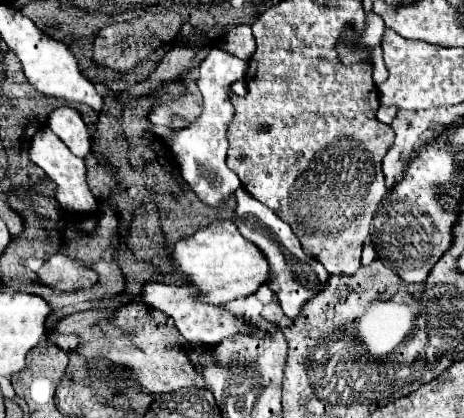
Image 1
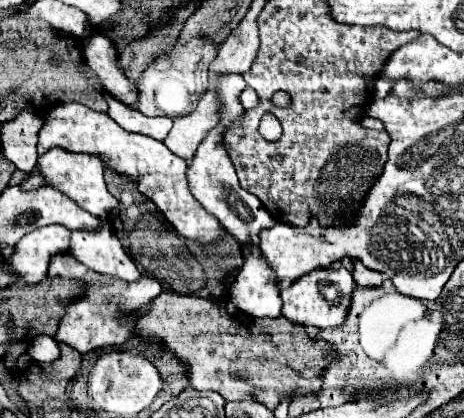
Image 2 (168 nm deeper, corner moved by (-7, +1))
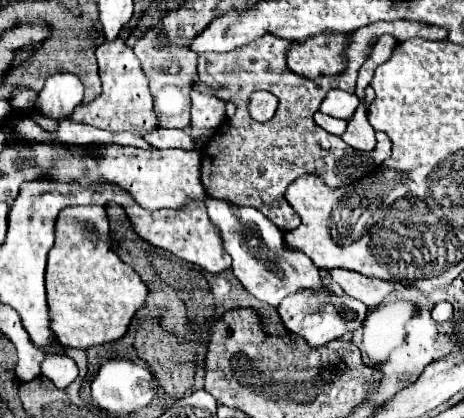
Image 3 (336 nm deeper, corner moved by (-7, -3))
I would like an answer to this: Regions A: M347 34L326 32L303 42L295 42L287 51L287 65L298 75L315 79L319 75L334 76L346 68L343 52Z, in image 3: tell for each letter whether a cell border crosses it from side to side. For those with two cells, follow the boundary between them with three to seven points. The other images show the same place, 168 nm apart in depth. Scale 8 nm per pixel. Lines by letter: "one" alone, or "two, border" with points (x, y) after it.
A: one

